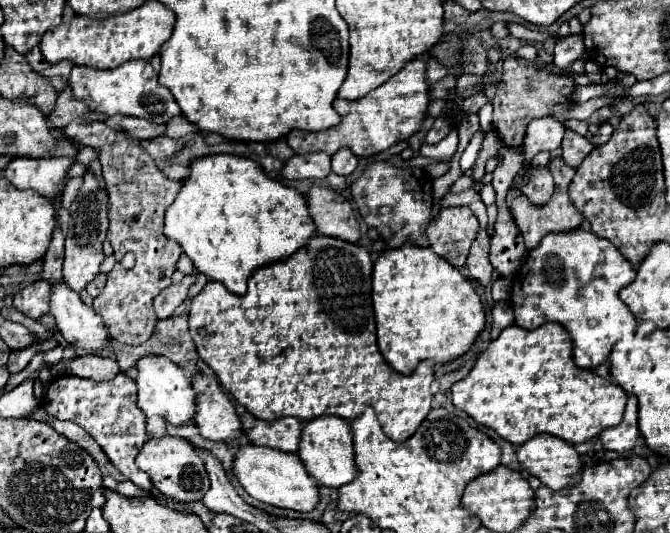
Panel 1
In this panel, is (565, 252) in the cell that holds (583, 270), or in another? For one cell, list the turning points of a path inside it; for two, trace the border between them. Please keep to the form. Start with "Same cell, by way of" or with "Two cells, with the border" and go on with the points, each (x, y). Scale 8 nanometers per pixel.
Same cell, by way of (573, 250)

